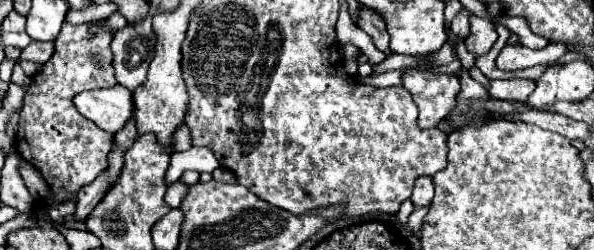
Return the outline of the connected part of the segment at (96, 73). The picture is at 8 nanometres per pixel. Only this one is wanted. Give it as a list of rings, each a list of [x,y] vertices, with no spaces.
[[[62,24],[60,36],[54,40],[54,54],[52,58],[44,64],[44,68],[32,78],[32,84],[28,88],[28,94],[24,96],[24,104],[20,110],[20,122],[18,122],[18,134],[16,134],[16,148],[18,154],[30,162],[34,168],[38,168],[44,176],[44,180],[52,188],[52,202],[48,206],[42,206],[48,210],[50,218],[54,222],[62,222],[66,214],[74,212],[74,202],[76,202],[76,190],[82,186],[90,184],[104,168],[106,168],[106,154],[110,152],[110,142],[112,134],[97,127],[93,122],[84,118],[72,104],[72,98],[78,92],[84,90],[94,90],[94,88],[110,88],[116,84],[114,78],[114,68],[112,68],[112,52],[110,52],[110,42],[112,36],[108,32],[90,38],[88,36],[88,24],[72,26],[72,24]]]

